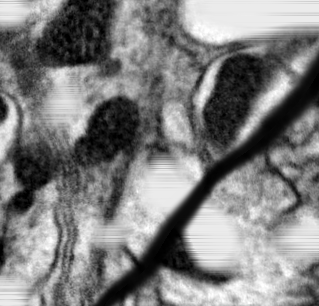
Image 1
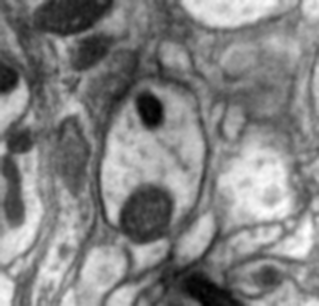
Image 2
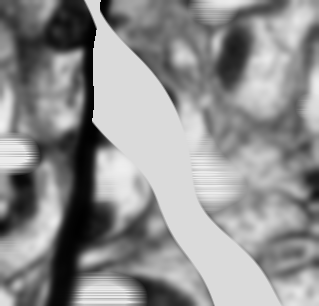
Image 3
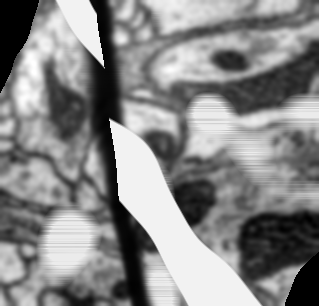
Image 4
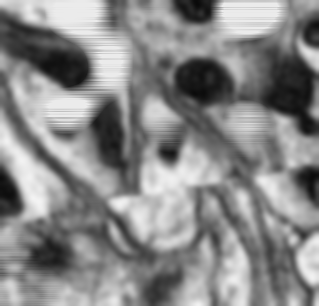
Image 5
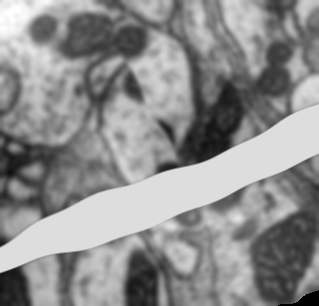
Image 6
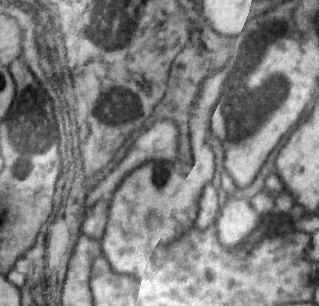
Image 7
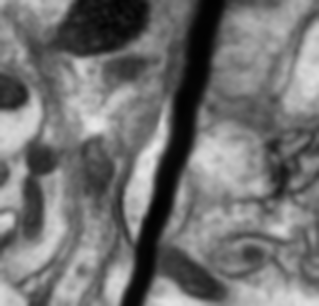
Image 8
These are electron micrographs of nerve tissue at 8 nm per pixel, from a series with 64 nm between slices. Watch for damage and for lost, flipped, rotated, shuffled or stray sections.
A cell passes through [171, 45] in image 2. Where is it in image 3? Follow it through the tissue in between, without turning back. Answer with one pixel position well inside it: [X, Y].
[184, 59]

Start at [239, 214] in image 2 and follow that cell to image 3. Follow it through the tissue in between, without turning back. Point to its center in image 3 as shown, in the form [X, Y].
[254, 163]

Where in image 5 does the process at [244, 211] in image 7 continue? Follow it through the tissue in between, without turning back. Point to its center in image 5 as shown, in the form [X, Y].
[82, 244]

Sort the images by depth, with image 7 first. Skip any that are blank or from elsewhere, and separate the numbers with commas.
7, 5, 4, 1, 6, 3, 8, 2

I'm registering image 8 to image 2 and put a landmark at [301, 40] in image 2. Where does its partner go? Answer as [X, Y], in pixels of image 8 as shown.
[284, 20]

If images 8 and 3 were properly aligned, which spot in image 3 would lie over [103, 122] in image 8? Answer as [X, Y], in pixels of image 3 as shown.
[71, 122]

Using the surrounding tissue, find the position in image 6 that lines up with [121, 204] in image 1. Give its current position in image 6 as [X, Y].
[186, 79]

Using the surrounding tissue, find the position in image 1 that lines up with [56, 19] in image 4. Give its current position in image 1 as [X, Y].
[268, 285]

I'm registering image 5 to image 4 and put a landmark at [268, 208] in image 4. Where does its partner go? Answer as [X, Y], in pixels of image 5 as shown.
[175, 10]

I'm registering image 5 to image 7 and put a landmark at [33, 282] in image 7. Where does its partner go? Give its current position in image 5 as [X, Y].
[276, 245]

